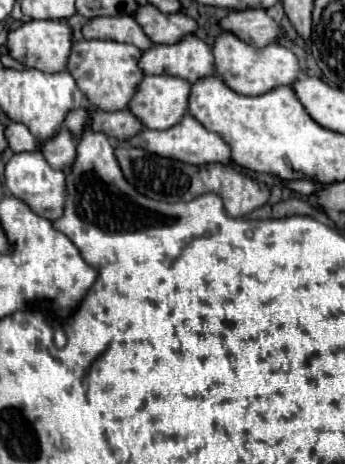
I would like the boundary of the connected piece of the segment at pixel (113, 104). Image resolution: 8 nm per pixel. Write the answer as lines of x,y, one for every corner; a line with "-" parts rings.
84,40
72,46
68,60
68,72
74,76
82,94
100,110
114,112
128,108
138,84
144,78
144,72
138,66
142,50
132,44
120,44
112,40

